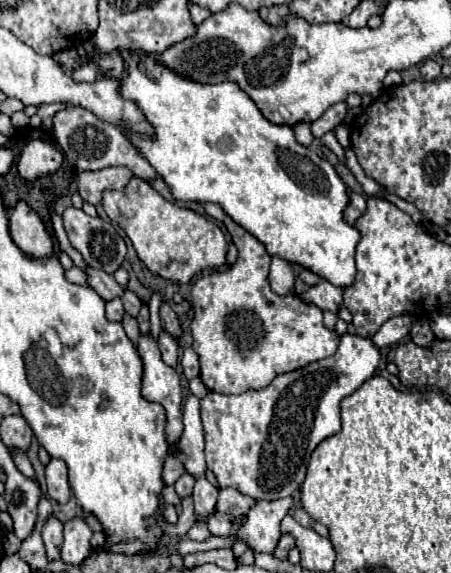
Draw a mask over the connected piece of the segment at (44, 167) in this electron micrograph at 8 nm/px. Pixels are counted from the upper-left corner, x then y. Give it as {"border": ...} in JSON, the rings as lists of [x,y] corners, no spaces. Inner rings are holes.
{"border":[[[30,141],[18,161],[18,173],[24,181],[36,181],[40,177],[52,175],[62,165],[62,153],[44,141]]]}

